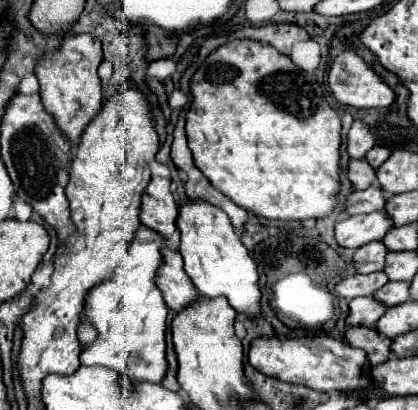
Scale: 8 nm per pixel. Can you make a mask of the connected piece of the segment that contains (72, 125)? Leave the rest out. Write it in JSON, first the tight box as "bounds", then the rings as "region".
{"bounds":[35,35,103,147],"region":[[[69,35],[57,51],[43,55],[35,67],[45,111],[53,117],[55,125],[61,129],[61,133],[73,147],[79,145],[85,127],[97,117],[103,105],[101,79],[97,75],[101,59],[103,55],[99,39],[91,35]]]}

